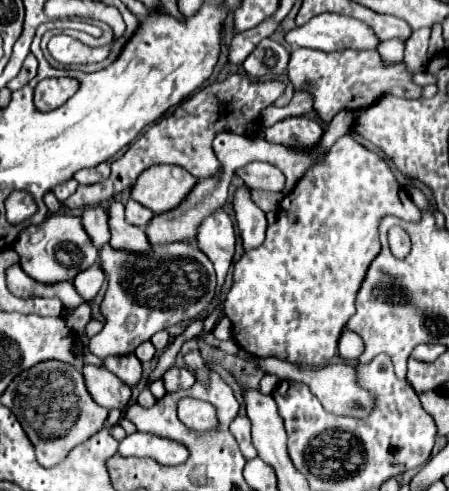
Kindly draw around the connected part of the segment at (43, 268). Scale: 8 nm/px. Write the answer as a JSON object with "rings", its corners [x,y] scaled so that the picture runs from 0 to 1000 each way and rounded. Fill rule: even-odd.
{"rings":[[[129,434],[129,438],[111,438],[89,458],[58,462],[40,479],[31,507],[45,519],[49,548],[89,576],[160,572],[178,552],[187,552],[192,544],[218,532],[218,507],[205,499],[205,487],[196,487],[196,475],[187,470],[178,442],[169,438]]]}

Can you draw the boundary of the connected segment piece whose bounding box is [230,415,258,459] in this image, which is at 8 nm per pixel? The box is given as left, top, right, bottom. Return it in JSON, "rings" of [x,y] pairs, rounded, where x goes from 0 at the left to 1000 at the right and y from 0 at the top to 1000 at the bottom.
{"rings":[[[530,845],[530,849],[512,862],[512,878],[517,878],[517,886],[526,890],[526,898],[530,898],[530,906],[535,906],[539,927],[543,927],[548,935],[566,935],[575,923],[570,923],[570,914],[566,914],[566,906],[561,906],[552,853],[539,849],[539,845]]]}

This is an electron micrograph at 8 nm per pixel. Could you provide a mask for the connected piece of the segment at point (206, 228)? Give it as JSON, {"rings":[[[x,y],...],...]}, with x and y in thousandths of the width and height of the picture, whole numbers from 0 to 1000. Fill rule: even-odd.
{"rings":[[[481,430],[463,446],[454,446],[454,454],[441,466],[441,503],[477,536],[486,564],[479,607],[486,607],[526,511],[526,466],[508,434]]]}

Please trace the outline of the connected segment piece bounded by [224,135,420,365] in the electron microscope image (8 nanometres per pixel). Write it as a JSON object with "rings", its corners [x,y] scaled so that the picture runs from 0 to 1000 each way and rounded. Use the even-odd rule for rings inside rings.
{"rings":[[[784,275],[757,279],[726,320],[695,336],[659,373],[624,422],[619,446],[597,462],[579,503],[548,511],[526,536],[521,576],[503,601],[499,637],[521,658],[521,695],[566,727],[619,727],[655,743],[726,743],[753,707],[753,686],[771,654],[788,642],[793,597],[829,527],[846,511],[842,458],[860,438],[935,446],[935,426],[922,418],[904,381],[895,381],[855,328],[815,328],[815,299]]]}

